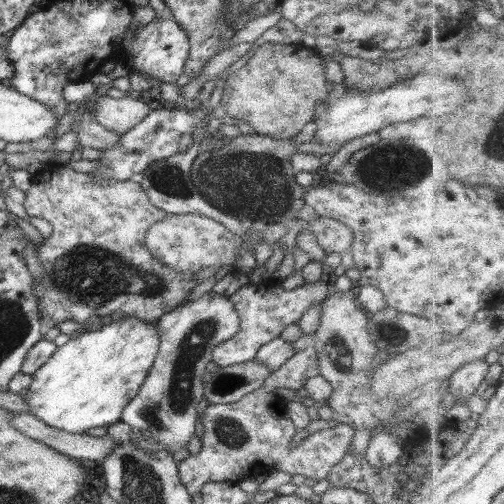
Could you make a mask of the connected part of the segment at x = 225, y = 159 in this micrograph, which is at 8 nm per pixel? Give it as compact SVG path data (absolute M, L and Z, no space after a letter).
M241 134L222 147L201 151L193 159L190 179L211 206L236 214L242 221L290 224L298 218L304 204L305 188L297 184L289 162L290 155L299 151L300 146L293 137L275 140L271 136Z

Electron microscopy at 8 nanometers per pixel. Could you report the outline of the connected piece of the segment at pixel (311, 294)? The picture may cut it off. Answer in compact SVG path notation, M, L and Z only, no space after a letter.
M325 280L312 283L304 281L302 285L291 290L284 290L281 286L267 286L265 289L255 284L235 285L229 291L228 302L239 318L239 327L234 336L213 348L211 361L217 367L227 367L254 359L254 355L263 344L278 338L286 326L297 323L305 310L323 302L328 296L325 286Z

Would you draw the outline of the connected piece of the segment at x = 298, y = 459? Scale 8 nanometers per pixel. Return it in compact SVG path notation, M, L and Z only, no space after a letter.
M261 387L236 402L209 404L200 416L203 428L201 450L177 463L179 481L188 494L197 494L207 482L238 482L242 478L269 475L273 471L285 472L298 479L312 478L318 481L326 478L351 446L353 429L339 423L313 432L298 442L296 448L292 448L290 442L295 428L286 414L285 404L284 399L271 392L263 392Z

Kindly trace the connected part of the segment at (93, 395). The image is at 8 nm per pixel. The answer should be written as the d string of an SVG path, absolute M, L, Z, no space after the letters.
M127 317L107 325L87 326L73 335L66 344L59 346L45 363L32 375L32 382L20 396L27 404L29 414L57 430L69 434L85 434L89 428L119 422L121 411L135 397L159 347L158 329L153 325Z

